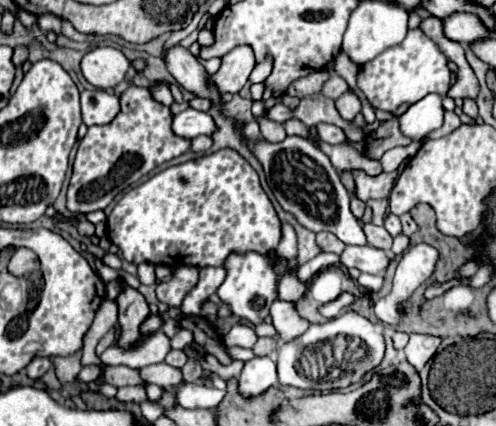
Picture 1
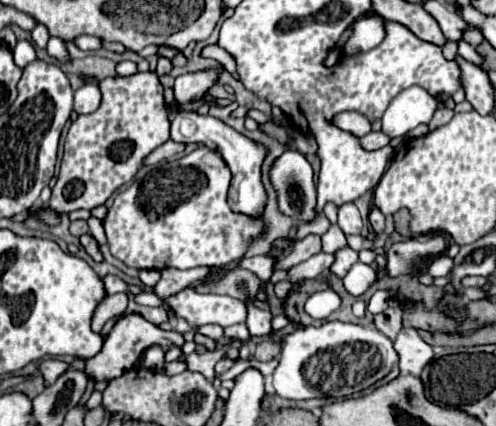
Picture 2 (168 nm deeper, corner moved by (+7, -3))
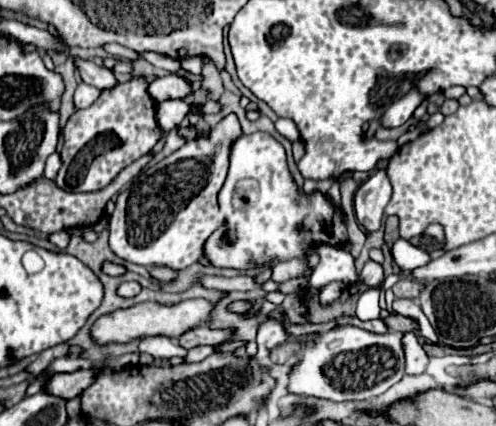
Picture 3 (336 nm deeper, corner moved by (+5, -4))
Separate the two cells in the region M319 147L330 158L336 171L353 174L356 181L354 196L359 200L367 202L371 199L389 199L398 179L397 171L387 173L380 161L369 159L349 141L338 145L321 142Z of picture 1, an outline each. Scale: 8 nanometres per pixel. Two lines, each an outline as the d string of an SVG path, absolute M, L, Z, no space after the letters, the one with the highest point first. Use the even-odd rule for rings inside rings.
M349 141L338 145L321 142L319 147L330 158L330 162L336 168L336 171L352 173L355 170L363 170L371 177L380 176L384 171L380 161L369 159L365 156L365 153L360 153Z
M363 170L352 172L356 181L355 197L363 202L371 199L389 199L392 188L398 179L397 171L387 173L382 171L380 176L368 176Z

